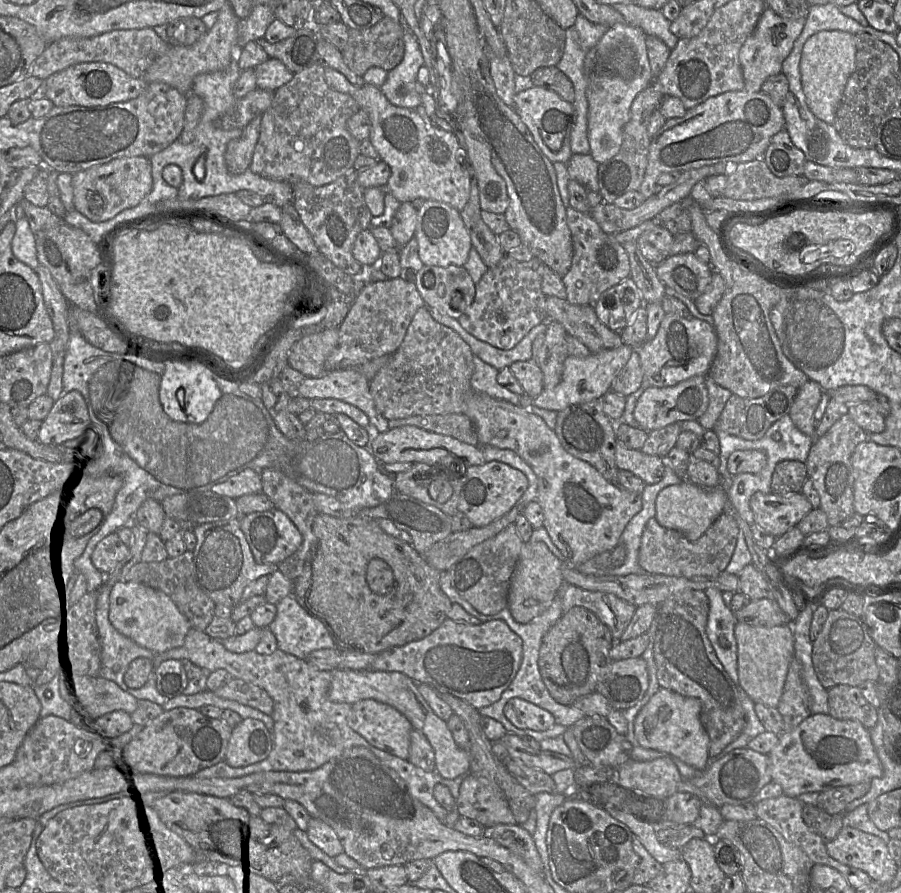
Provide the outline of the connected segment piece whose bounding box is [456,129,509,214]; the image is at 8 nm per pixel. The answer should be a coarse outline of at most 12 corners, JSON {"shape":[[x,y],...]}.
{"shape":[[456,129],[477,180],[483,211],[504,214],[505,181],[486,145]]}

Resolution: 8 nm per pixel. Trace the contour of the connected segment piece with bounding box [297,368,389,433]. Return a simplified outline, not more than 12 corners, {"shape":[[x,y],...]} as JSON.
{"shape":[[354,368],[306,377],[298,394],[362,410],[379,433],[388,421]]}

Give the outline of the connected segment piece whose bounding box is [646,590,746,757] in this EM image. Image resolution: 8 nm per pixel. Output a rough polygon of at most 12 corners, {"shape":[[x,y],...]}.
{"shape":[[702,590],[646,632],[660,687],[701,702],[708,754],[743,731],[735,683],[706,634]]}

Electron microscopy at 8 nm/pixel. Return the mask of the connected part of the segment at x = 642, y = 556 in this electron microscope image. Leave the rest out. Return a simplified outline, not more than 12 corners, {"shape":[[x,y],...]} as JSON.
{"shape":[[722,513],[696,541],[651,518],[638,562],[649,574],[715,577],[739,527]]}

